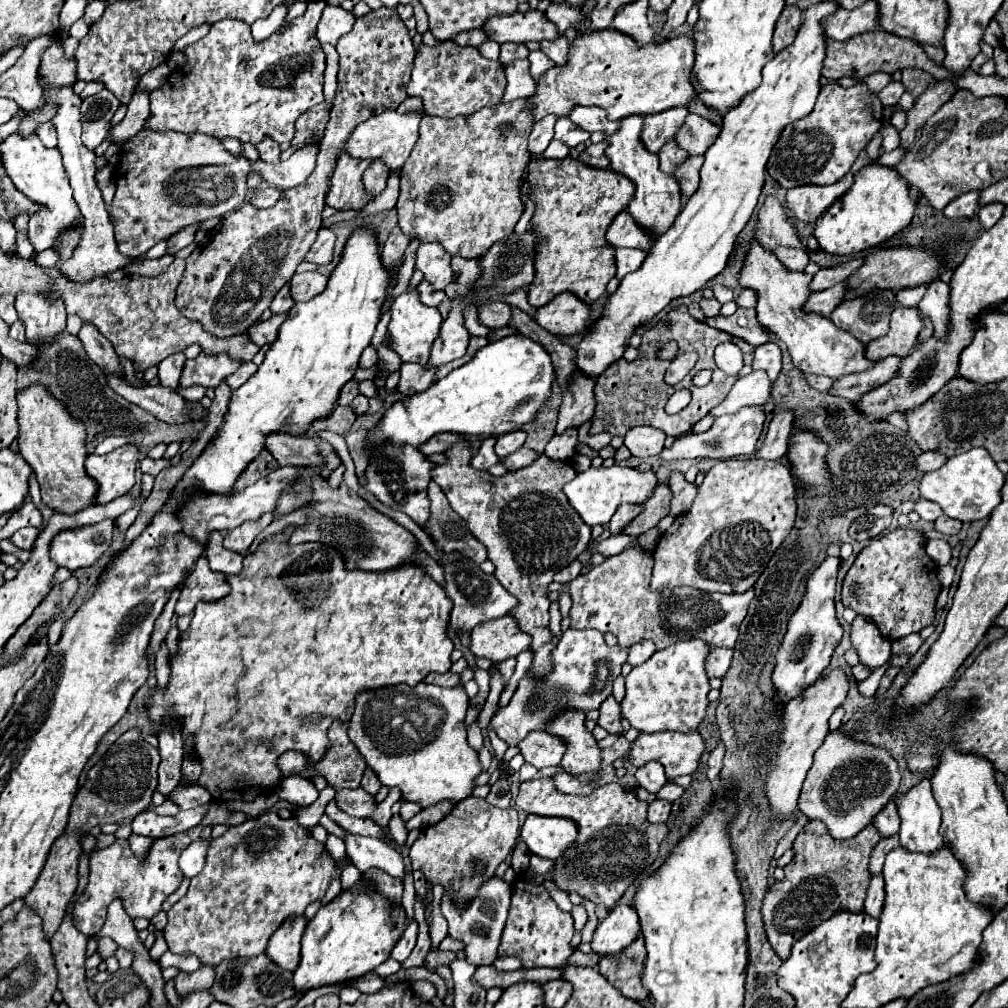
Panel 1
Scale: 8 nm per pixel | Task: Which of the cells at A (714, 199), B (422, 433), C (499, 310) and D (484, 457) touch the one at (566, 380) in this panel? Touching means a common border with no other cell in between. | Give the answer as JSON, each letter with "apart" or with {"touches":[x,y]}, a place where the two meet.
{"A":{"touches":[578,369]},"B":{"touches":[542,347]},"C":{"touches":[511,316]},"D":"apart"}

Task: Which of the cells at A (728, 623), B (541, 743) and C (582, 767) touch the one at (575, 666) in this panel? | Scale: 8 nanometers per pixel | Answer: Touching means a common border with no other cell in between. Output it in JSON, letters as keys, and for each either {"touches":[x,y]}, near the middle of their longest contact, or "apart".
{"A":{"touches":[588,628]},"B":{"touches":[528,733]},"C":{"touches":[560,712]}}

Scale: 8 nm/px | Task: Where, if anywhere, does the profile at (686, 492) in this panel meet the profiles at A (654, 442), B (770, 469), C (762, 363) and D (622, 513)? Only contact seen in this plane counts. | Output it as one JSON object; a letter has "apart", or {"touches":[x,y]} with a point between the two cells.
{"A":"apart","B":{"touches":[690,506]},"C":"apart","D":"apart"}

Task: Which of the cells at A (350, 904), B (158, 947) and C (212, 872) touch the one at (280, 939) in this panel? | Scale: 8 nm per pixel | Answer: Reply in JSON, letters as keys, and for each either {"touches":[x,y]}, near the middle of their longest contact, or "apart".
{"A":{"touches":[301,946]},"B":"apart","C":{"touches":[279,927]}}

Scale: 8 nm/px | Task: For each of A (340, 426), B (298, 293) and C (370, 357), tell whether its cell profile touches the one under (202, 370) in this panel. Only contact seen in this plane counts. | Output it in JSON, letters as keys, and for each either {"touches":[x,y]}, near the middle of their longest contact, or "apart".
{"A":"apart","B":"apart","C":"apart"}

